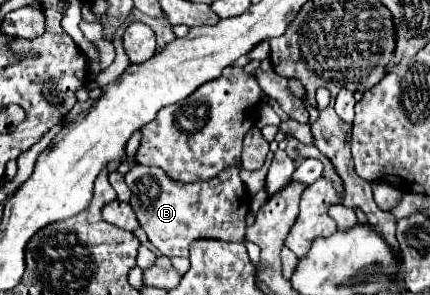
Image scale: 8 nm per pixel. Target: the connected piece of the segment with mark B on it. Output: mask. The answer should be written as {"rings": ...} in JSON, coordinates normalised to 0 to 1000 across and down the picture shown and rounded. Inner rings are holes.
{"rings":[[[560,549],[509,583],[491,610],[472,617],[416,617],[393,603],[360,563],[309,556],[291,590],[291,617],[305,637],[305,705],[319,725],[323,766],[337,780],[347,820],[374,847],[379,868],[440,868],[440,834],[453,814],[519,814],[560,820],[570,807],[570,732],[579,719],[584,664],[570,624],[556,610]]]}

